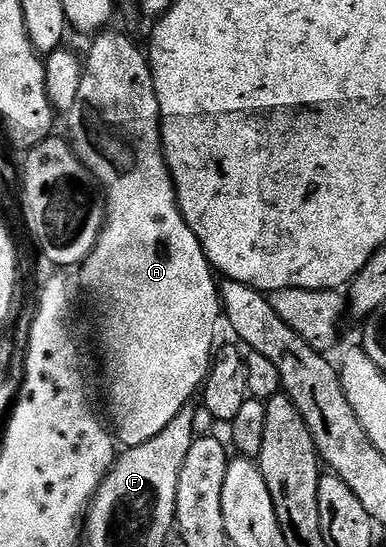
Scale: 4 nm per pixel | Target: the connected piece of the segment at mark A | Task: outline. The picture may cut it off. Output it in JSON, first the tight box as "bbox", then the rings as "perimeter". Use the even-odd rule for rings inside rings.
{"bbox":[68,30,224,449],"perimeter":[[[113,30],[99,31],[97,35],[93,37],[94,45],[90,48],[90,53],[85,53],[84,56],[84,67],[82,70],[82,81],[80,82],[80,98],[76,102],[72,113],[72,119],[74,119],[74,125],[70,128],[70,134],[68,133],[69,139],[72,141],[73,149],[75,154],[78,156],[80,162],[85,166],[91,174],[94,175],[98,181],[102,192],[105,195],[106,200],[106,220],[105,227],[102,233],[99,235],[99,240],[95,244],[95,248],[91,251],[91,254],[85,261],[80,265],[80,271],[82,271],[82,284],[90,291],[92,299],[98,303],[98,336],[102,339],[102,360],[106,363],[106,380],[110,383],[110,416],[114,419],[112,423],[113,431],[116,433],[117,439],[120,441],[123,449],[135,448],[140,446],[144,442],[148,442],[148,438],[156,438],[156,434],[160,434],[160,430],[164,430],[164,426],[168,426],[168,422],[172,422],[172,418],[176,418],[176,414],[180,414],[180,410],[184,410],[186,404],[191,403],[199,395],[200,389],[203,384],[206,383],[206,377],[210,375],[210,366],[212,363],[212,357],[215,355],[214,352],[214,331],[218,328],[218,320],[220,324],[220,317],[223,315],[224,309],[220,299],[220,284],[216,279],[215,273],[212,271],[210,266],[210,259],[204,254],[202,249],[202,243],[196,238],[196,234],[192,234],[192,230],[188,226],[188,222],[184,218],[184,214],[180,210],[178,205],[178,192],[174,188],[174,175],[170,172],[169,166],[166,164],[166,156],[162,152],[162,115],[160,114],[160,106],[158,105],[158,92],[154,88],[154,70],[150,66],[147,53],[142,52],[138,49],[138,44],[130,36],[125,36],[122,32],[112,32]]]}

